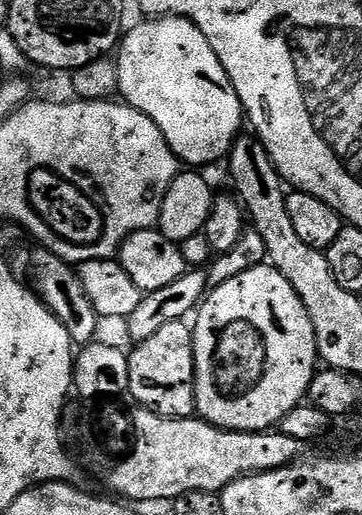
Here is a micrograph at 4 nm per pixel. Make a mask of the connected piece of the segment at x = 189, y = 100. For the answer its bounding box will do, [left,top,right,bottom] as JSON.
[116,16,244,166]

